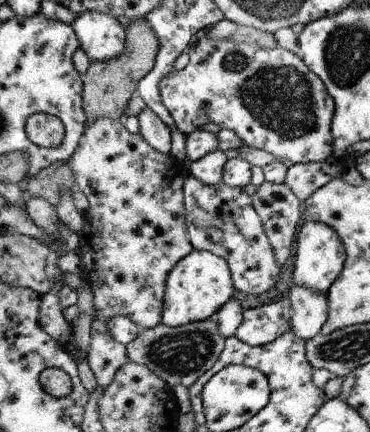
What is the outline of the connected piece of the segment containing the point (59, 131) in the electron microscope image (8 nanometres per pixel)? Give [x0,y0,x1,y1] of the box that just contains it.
[26,113,65,148]

